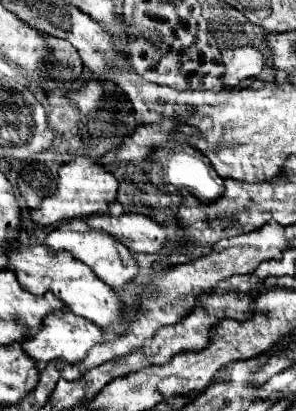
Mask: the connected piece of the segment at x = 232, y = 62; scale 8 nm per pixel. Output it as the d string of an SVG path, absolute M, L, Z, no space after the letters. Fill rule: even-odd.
M237 47L221 51L225 73L221 75L225 87L237 87L243 79L253 79L265 67L267 57L253 47Z

